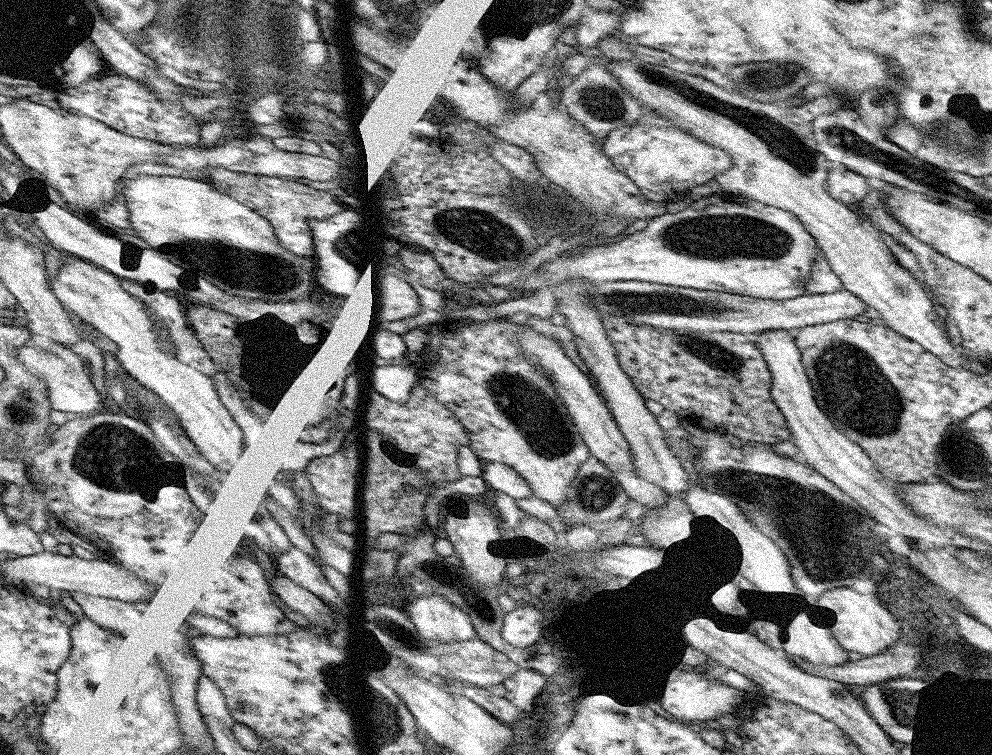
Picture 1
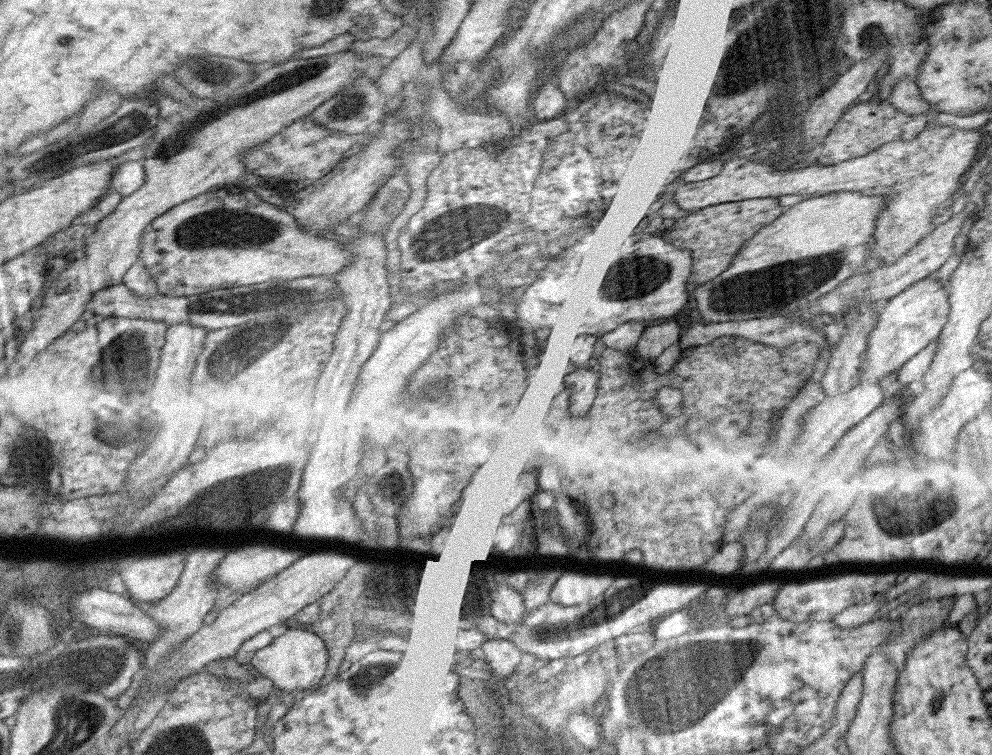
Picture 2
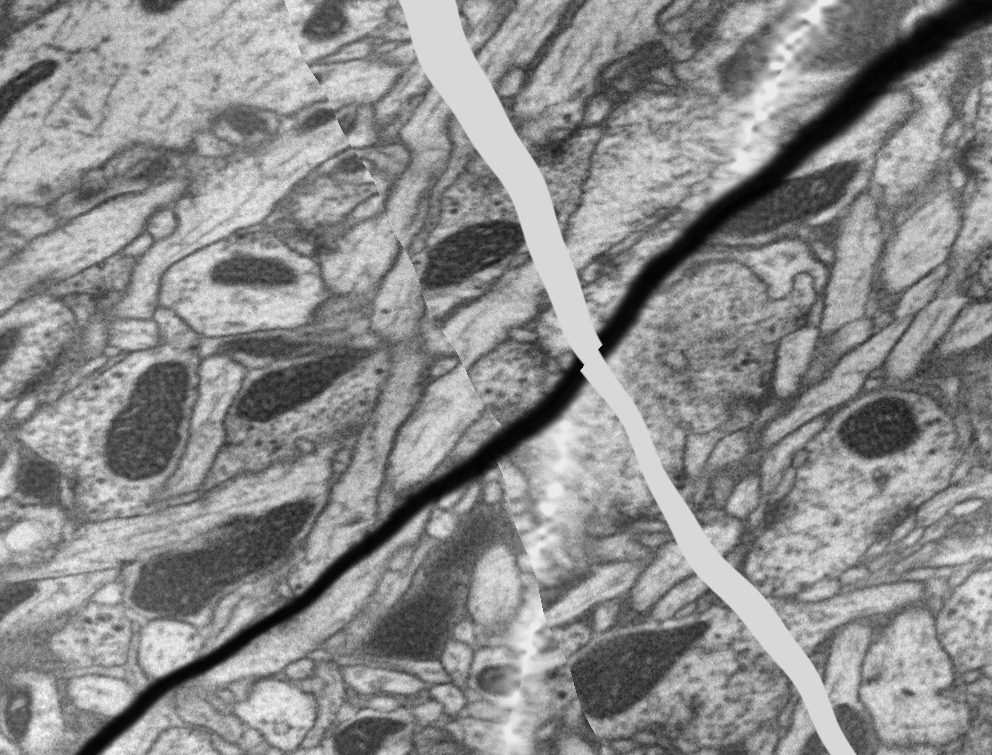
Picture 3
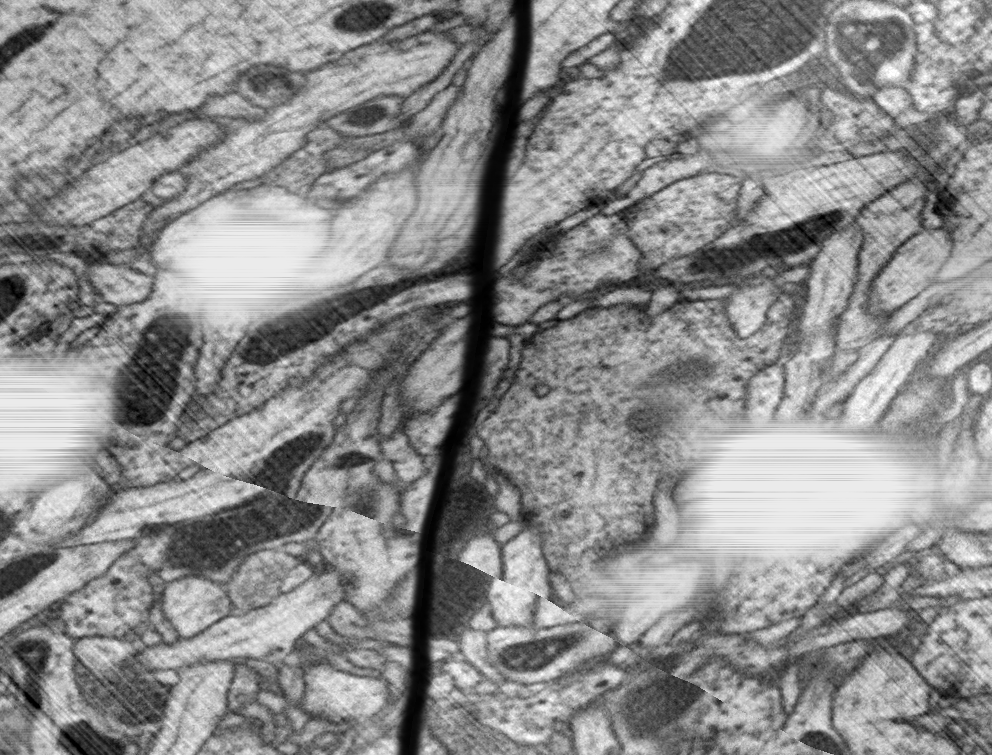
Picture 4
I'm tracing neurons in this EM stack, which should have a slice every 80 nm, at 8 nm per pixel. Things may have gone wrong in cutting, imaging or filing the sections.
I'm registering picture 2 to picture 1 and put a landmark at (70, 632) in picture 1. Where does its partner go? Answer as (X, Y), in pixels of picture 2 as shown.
(962, 633)

